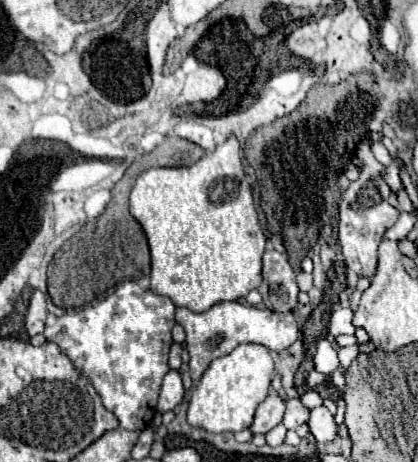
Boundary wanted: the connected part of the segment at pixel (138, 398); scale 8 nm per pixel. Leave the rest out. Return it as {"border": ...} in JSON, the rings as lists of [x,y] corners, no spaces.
{"border":[[[126,280],[104,300],[54,318],[44,336],[58,344],[72,364],[84,372],[100,394],[104,408],[118,418],[120,428],[140,432],[156,412],[162,378],[170,370],[168,350],[174,310],[170,298],[140,288],[136,280]]]}

